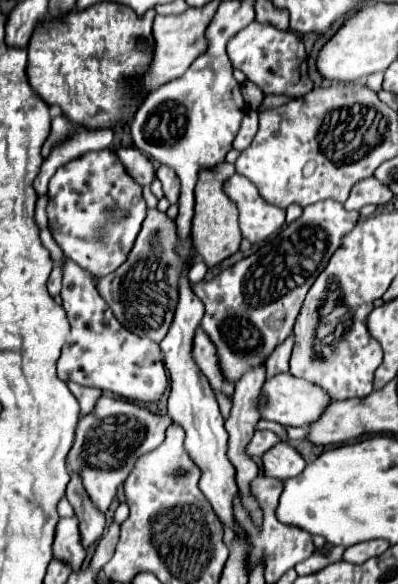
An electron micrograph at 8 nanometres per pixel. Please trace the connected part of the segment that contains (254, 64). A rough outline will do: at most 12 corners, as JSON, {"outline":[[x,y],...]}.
{"outline":[[252,21],[228,43],[266,95],[314,87],[294,31]]}

